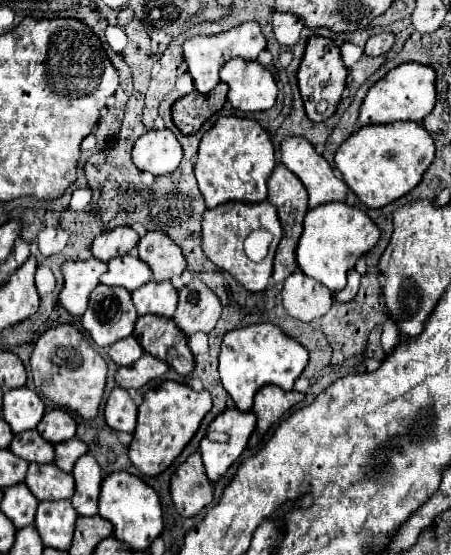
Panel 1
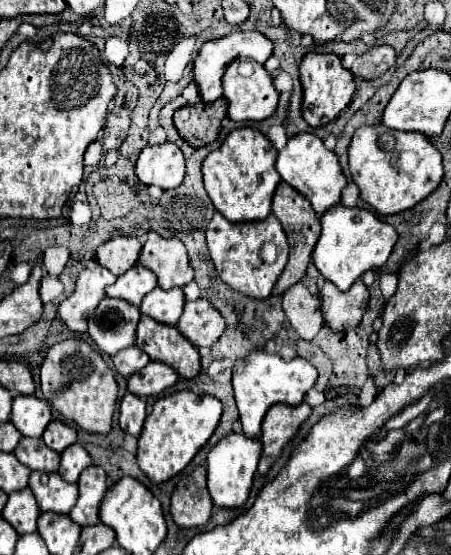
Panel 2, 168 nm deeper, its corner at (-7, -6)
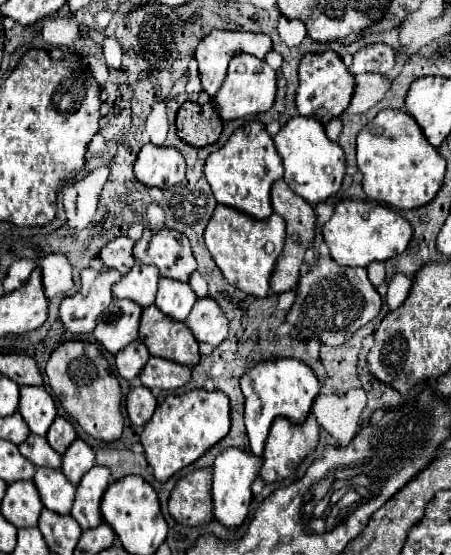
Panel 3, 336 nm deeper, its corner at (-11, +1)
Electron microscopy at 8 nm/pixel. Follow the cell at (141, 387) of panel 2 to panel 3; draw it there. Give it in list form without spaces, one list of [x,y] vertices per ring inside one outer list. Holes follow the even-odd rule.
[[[150,358],[144,366],[144,370],[140,372],[138,380],[146,386],[146,388],[160,388],[160,390],[176,390],[180,386],[184,386],[190,380],[190,368],[176,364],[176,362],[168,362],[164,358]]]

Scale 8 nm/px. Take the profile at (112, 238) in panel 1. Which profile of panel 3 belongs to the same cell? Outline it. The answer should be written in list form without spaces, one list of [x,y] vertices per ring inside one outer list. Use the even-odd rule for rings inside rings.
[[[118,236],[116,240],[108,242],[102,250],[100,250],[100,260],[106,264],[106,266],[112,266],[116,268],[120,274],[126,274],[134,264],[134,254],[132,254],[132,248],[134,248],[134,240],[128,238],[128,236]]]

